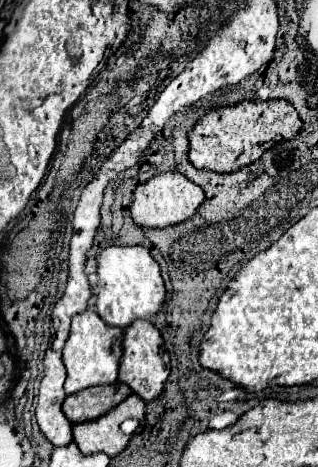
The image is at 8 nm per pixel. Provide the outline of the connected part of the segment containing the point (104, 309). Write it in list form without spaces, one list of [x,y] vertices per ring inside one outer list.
[[[109,246],[99,256],[97,314],[109,326],[127,328],[133,320],[153,320],[165,304],[165,284],[159,264],[143,246]]]

